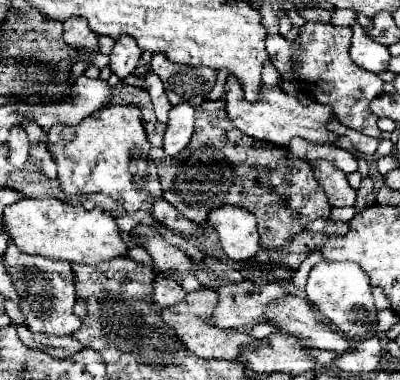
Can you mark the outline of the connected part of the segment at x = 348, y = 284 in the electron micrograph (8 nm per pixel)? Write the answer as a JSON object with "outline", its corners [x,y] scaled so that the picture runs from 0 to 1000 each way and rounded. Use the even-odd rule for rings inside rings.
{"outline":[[[805,684],[775,711],[765,784],[785,800],[820,847],[840,853],[870,889],[910,895],[940,874],[940,811],[925,768],[925,737],[885,689]]]}

